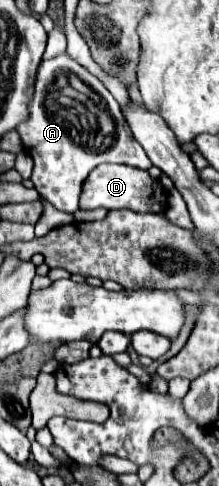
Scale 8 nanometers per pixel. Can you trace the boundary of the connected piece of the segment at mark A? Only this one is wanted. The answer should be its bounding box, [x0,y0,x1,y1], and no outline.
[16,52,152,212]

